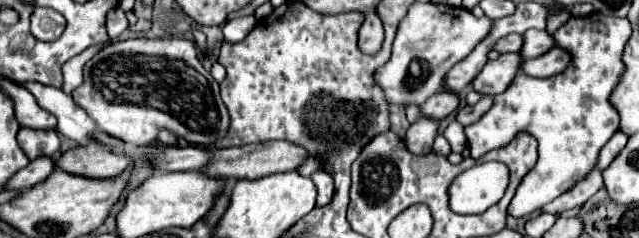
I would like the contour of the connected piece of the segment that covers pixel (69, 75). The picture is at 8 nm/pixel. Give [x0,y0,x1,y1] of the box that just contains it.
[62,44,107,94]

